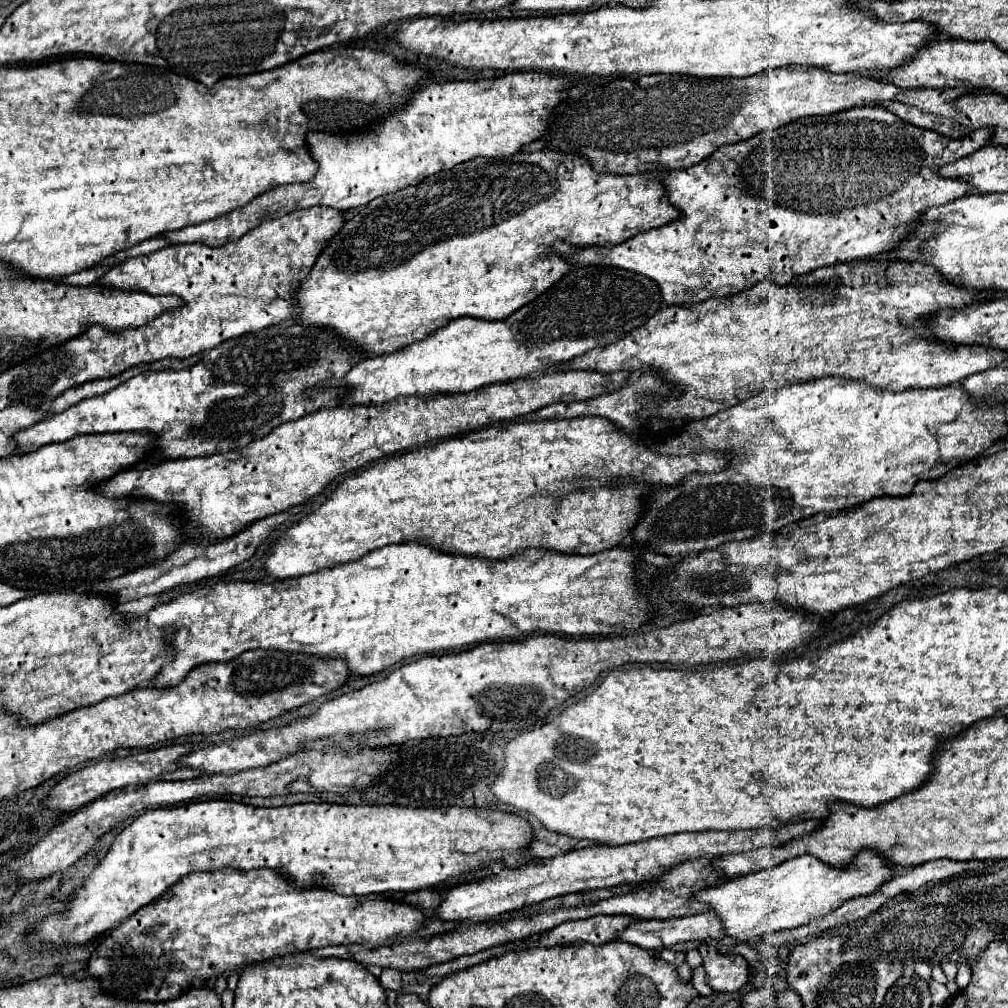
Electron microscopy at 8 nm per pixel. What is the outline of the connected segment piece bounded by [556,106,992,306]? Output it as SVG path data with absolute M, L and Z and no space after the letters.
M864 106L864 108L852 108L846 112L838 112L838 114L830 114L830 116L808 116L802 120L796 120L794 124L788 124L786 128L778 128L778 130L770 130L770 132L760 132L758 136L752 136L750 140L744 140L742 144L726 144L722 148L718 148L718 152L714 156L710 156L708 160L702 160L702 164L690 166L686 170L672 170L664 176L664 186L668 192L670 202L680 210L680 218L662 226L662 228L654 228L642 234L636 234L634 238L618 244L618 246L590 246L590 248L572 248L564 242L558 242L556 248L570 258L572 264L576 266L588 266L588 264L598 264L598 266L616 266L616 268L624 268L630 272L638 272L642 276L650 276L654 282L658 282L660 290L662 290L662 300L668 306L676 306L676 304L696 304L696 302L704 302L708 298L714 296L734 296L750 286L754 286L760 280L772 280L780 286L790 284L796 276L808 274L816 268L822 266L832 266L832 264L840 264L840 262L850 262L850 260L858 260L858 258L870 258L882 252L890 252L896 248L898 242L902 242L910 230L916 228L916 224L920 222L920 216L924 214L926 208L930 206L940 206L940 204L948 204L954 202L956 198L962 198L966 194L972 194L974 188L966 182L960 180L952 180L952 178L942 178L938 174L938 168L954 162L958 158L964 158L972 152L976 152L978 148L986 146L990 142L992 130L990 128L980 128L980 130L972 130L968 136L960 138L946 138L934 130L926 130L926 128L900 128L900 118L892 112L888 112L882 106Z

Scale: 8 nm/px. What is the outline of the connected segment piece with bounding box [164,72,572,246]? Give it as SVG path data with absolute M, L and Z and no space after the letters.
M512 72L500 78L492 80L476 80L476 82L446 82L446 84L430 84L422 86L414 96L410 98L408 106L392 112L384 122L380 122L376 128L368 132L356 132L350 136L336 136L336 134L322 134L322 132L310 132L308 134L308 146L312 152L312 158L320 164L318 174L314 180L306 184L284 184L276 186L262 196L258 196L254 202L248 202L242 208L236 208L220 218L208 220L204 224L194 224L176 232L164 234L164 238L170 244L180 242L202 242L208 246L222 246L226 242L236 242L252 228L260 226L264 220L286 216L300 208L312 208L312 206L330 206L336 210L352 210L358 206L368 204L370 200L378 196L386 196L392 192L398 192L402 188L420 184L426 176L432 176L440 170L452 168L460 162L472 160L476 156L512 156L522 146L538 140L550 122L550 116L554 108L566 98L566 94L572 86L572 76L560 76L560 74L546 74L546 72Z

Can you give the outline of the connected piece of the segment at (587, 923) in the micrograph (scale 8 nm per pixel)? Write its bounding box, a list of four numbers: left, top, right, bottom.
[540,916,634,946]

